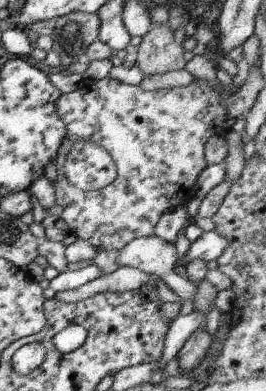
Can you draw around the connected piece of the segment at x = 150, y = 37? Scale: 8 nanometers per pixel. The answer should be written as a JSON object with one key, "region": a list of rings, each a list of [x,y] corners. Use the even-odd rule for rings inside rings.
{"region":[[[152,24],[141,36],[136,55],[131,58],[141,69],[143,77],[184,69],[184,49],[173,41],[171,29],[165,25]]]}

